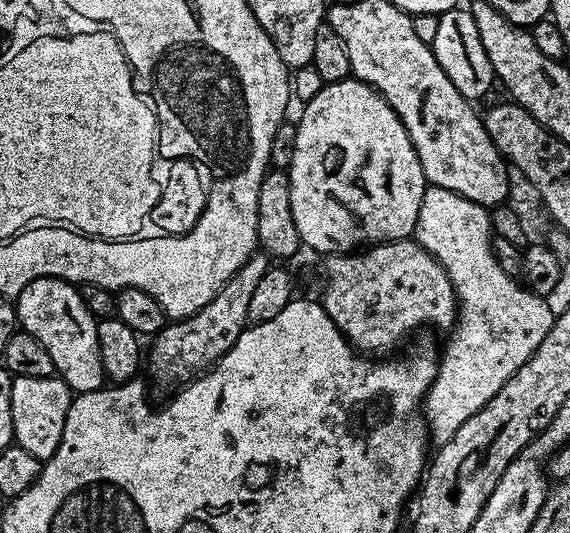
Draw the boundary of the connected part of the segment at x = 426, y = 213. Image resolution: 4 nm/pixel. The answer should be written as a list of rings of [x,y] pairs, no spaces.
[[[431,184],[425,185],[422,204],[418,208],[414,238],[444,265],[456,288],[458,299],[458,321],[451,331],[452,339],[449,340],[444,354],[442,350],[442,357],[436,367],[436,378],[422,399],[426,429],[431,441],[436,444],[449,442],[454,432],[458,432],[458,428],[462,428],[462,424],[466,424],[466,420],[474,416],[474,412],[486,408],[486,404],[494,400],[502,384],[506,384],[506,380],[510,380],[510,376],[514,376],[514,372],[518,372],[518,368],[522,368],[522,364],[526,364],[526,360],[534,356],[538,344],[546,340],[546,332],[550,332],[552,327],[553,315],[547,307],[546,298],[533,294],[504,271],[502,264],[496,259],[496,253],[492,251],[493,237],[493,222],[485,207],[474,200],[466,200],[466,196],[458,192],[450,192]]]

